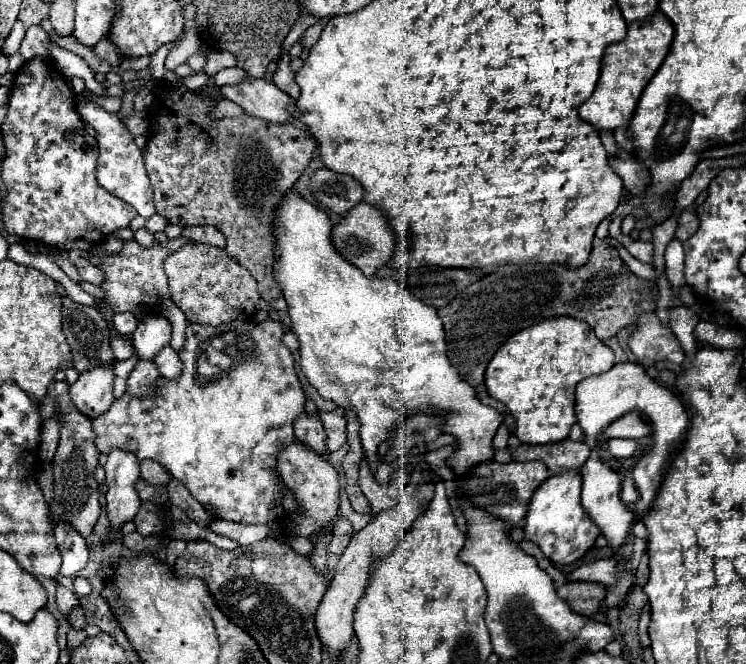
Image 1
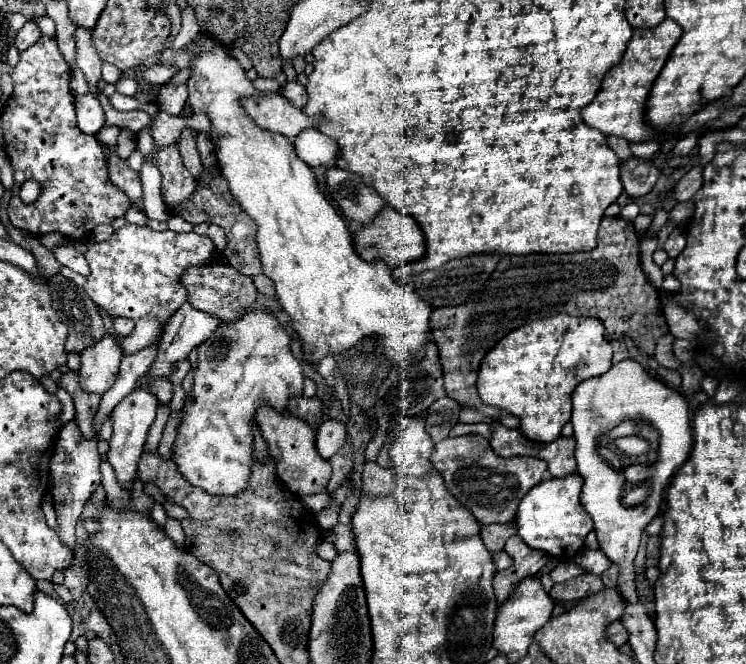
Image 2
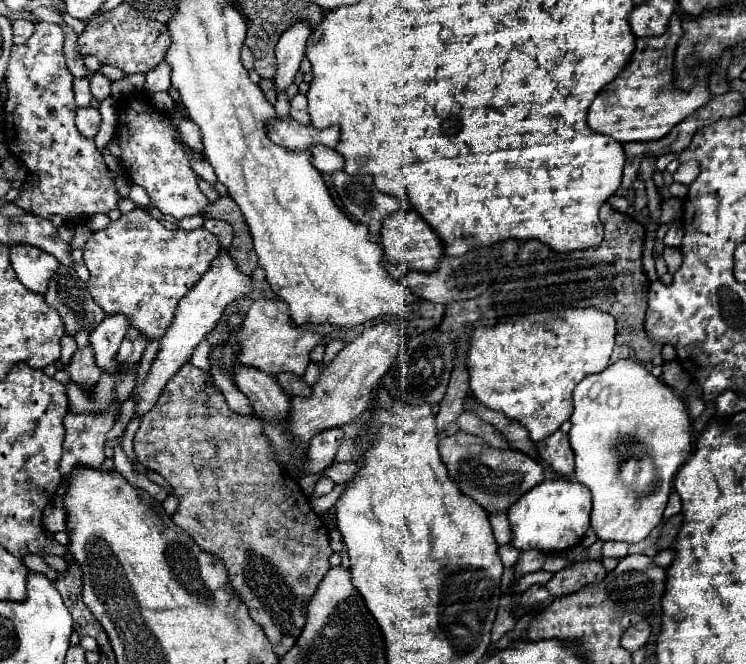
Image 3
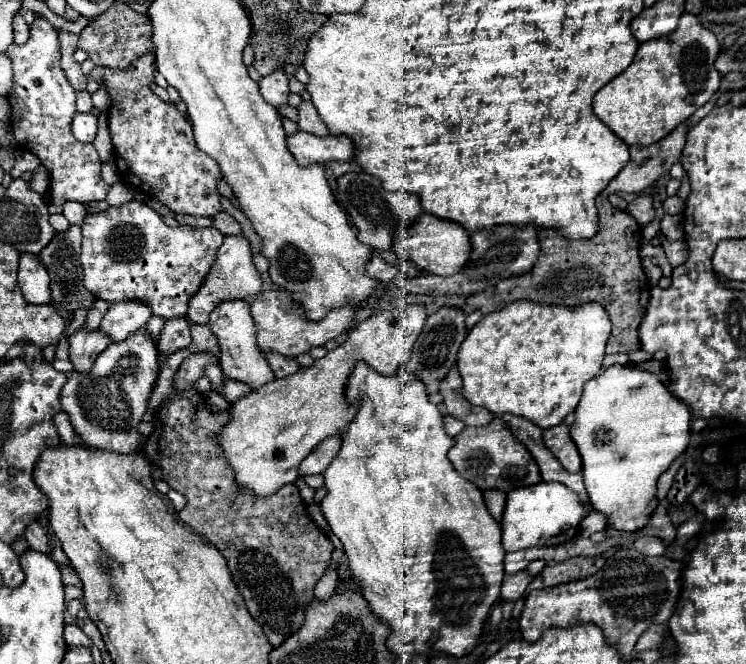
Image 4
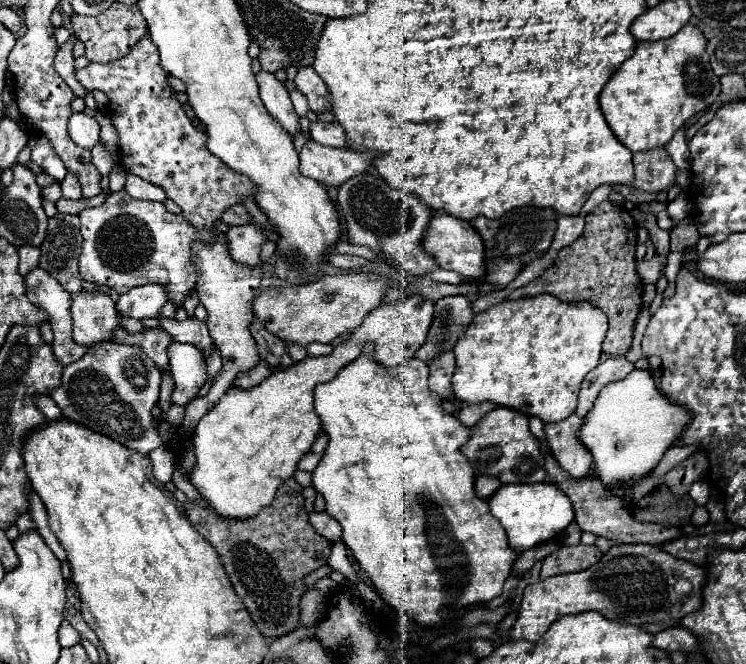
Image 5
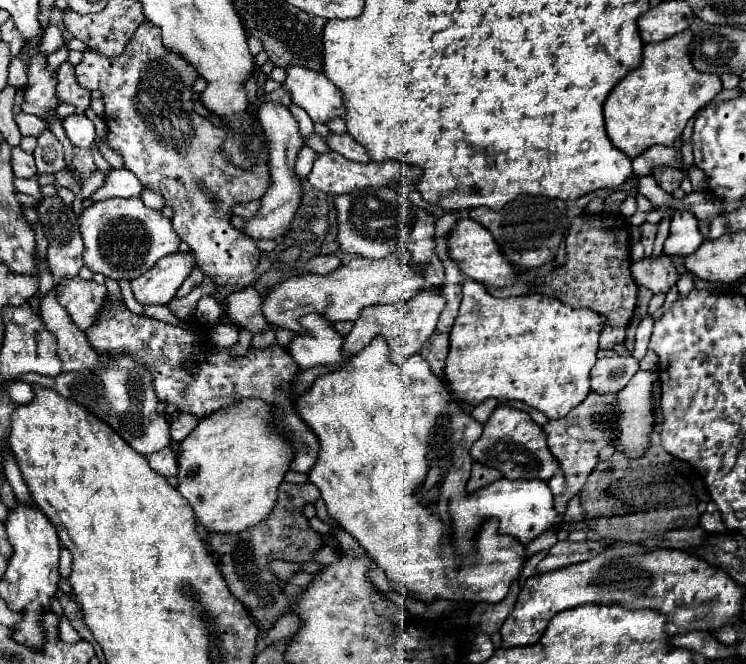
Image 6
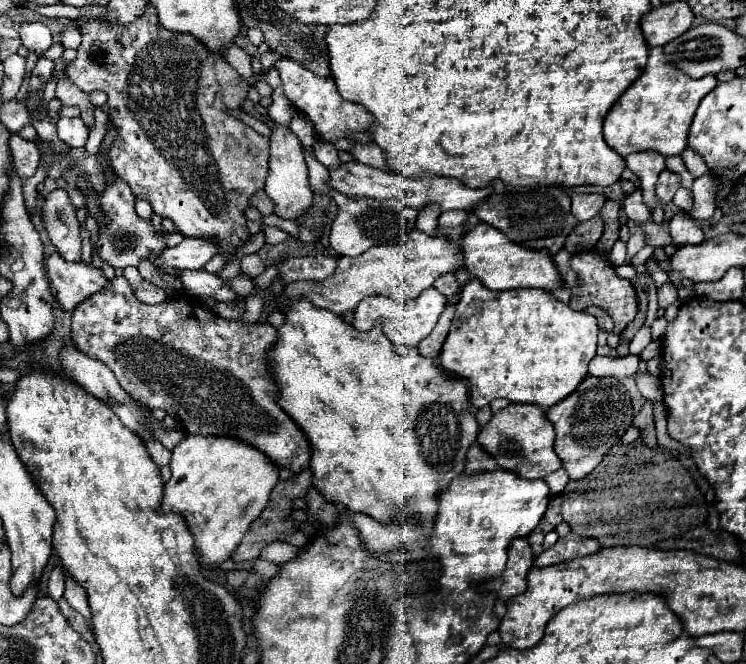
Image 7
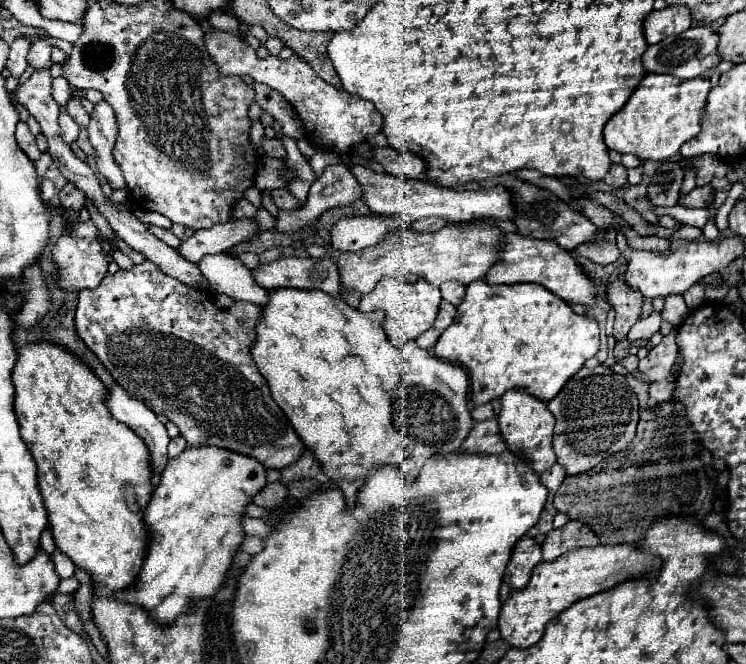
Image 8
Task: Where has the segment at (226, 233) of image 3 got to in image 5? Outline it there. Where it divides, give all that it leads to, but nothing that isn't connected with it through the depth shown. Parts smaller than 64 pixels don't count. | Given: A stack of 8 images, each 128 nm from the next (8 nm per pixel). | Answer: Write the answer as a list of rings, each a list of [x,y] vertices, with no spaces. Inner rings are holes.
[[[234,204],[234,206],[230,206],[230,208],[222,214],[222,220],[224,220],[226,224],[230,224],[230,226],[242,226],[242,224],[246,224],[246,222],[252,220],[252,214],[246,210],[244,204]]]

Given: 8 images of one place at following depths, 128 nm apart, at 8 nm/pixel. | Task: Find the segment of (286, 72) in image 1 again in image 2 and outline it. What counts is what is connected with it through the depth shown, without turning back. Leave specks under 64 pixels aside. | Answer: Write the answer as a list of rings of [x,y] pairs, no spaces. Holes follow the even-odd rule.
[[[287,81],[281,89],[281,93],[296,107],[304,109],[308,102],[305,86],[298,81]]]

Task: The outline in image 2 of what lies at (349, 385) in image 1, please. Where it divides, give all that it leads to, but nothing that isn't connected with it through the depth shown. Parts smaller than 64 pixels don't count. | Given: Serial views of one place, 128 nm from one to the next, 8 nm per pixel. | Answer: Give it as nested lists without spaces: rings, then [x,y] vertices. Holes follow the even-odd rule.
[[[200,30],[198,36],[184,46],[184,50],[192,54],[192,60],[188,64],[190,78],[186,82],[188,104],[194,114],[206,114],[212,124],[210,136],[218,160],[218,170],[228,182],[234,200],[258,224],[256,244],[260,252],[262,272],[274,282],[276,298],[290,314],[292,328],[302,338],[304,354],[310,358],[310,362],[316,364],[328,354],[340,354],[354,348],[364,336],[378,336],[378,346],[382,348],[382,352],[394,364],[406,370],[406,364],[412,362],[410,356],[422,350],[422,344],[430,340],[428,318],[432,308],[424,300],[420,300],[414,290],[394,282],[382,260],[366,264],[366,260],[362,260],[358,252],[354,252],[354,234],[348,230],[348,224],[338,214],[338,210],[324,198],[310,166],[296,156],[294,144],[284,136],[276,136],[258,128],[246,116],[240,100],[256,98],[258,90],[246,78],[246,70],[238,64],[230,50],[218,44],[214,36],[208,36],[206,30]]]

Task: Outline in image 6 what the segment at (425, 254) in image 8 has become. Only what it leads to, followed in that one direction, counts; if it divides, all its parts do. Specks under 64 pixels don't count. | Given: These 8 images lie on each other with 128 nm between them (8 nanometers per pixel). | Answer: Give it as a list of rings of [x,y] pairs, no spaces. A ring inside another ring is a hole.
[[[394,252],[386,258],[368,260],[354,258],[352,262],[340,266],[328,276],[306,274],[292,276],[280,282],[262,302],[262,312],[268,322],[292,332],[300,332],[300,316],[310,312],[322,312],[330,322],[336,320],[356,320],[360,310],[374,304],[394,304],[400,300],[410,300],[426,284],[422,266],[408,266],[408,252]]]

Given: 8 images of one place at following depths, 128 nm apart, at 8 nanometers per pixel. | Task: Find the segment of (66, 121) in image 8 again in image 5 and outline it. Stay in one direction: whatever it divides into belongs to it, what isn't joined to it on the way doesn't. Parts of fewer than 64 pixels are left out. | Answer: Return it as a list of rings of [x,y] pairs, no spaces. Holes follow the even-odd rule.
[[[80,112],[80,114],[72,114],[72,116],[70,116],[68,132],[70,132],[70,138],[72,138],[78,146],[92,150],[94,144],[98,142],[100,126],[98,126],[98,122],[96,122],[92,116],[86,116],[84,112]]]

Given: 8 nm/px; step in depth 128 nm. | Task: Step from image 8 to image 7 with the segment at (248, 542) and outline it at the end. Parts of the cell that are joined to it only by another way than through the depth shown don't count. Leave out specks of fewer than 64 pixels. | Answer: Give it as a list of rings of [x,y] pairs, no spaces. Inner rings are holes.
[[[272,542],[272,544],[268,544],[268,548],[264,548],[260,552],[260,558],[276,562],[276,564],[282,564],[286,560],[292,560],[296,554],[298,554],[296,546],[286,544],[286,542]]]

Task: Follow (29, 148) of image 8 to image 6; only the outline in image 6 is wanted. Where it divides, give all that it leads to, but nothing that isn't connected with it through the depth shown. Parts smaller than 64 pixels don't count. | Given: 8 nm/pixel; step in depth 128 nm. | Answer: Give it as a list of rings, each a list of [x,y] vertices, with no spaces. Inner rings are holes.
[[[20,146],[12,148],[12,168],[16,178],[32,178],[36,174],[34,154],[24,152]]]

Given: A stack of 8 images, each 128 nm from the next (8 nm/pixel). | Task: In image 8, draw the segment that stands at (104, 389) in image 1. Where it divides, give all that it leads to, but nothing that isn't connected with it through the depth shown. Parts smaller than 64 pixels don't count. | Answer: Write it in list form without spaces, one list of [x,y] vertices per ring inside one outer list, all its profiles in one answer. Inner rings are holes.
[[[254,218],[228,220],[224,224],[214,224],[208,230],[196,230],[192,238],[178,246],[178,252],[190,260],[198,262],[206,254],[220,254],[238,242],[250,240],[260,234],[260,226]]]

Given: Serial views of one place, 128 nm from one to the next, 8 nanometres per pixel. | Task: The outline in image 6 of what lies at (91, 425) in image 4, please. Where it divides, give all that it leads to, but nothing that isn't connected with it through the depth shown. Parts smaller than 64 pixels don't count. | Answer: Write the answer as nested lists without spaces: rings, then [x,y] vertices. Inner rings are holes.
[[[102,358],[102,366],[96,370],[84,370],[78,374],[58,374],[58,376],[42,376],[42,374],[22,374],[22,382],[40,384],[44,388],[50,388],[66,398],[72,398],[86,406],[90,412],[94,412],[100,420],[108,422],[136,452],[148,456],[152,452],[158,452],[160,448],[166,448],[172,444],[170,438],[170,424],[162,414],[158,414],[158,398],[152,390],[152,374],[148,368],[144,368],[134,358]]]

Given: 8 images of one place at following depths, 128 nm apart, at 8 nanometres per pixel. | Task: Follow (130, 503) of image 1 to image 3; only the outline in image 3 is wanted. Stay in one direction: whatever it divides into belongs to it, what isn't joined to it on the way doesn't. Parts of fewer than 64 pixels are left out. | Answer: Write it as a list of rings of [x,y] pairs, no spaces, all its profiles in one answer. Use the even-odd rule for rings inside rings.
[[[222,248],[218,252],[218,256],[214,258],[214,264],[210,264],[208,272],[202,276],[202,280],[180,300],[180,304],[176,308],[174,324],[160,338],[160,352],[158,352],[158,356],[156,356],[152,368],[150,368],[150,374],[148,374],[146,382],[138,388],[136,414],[146,414],[154,406],[154,402],[158,400],[164,384],[174,376],[174,372],[178,372],[178,368],[184,362],[188,362],[188,358],[192,356],[194,348],[206,338],[206,334],[214,330],[214,326],[222,318],[226,306],[232,304],[238,298],[248,296],[254,290],[256,288],[254,288],[252,278],[246,276],[244,272],[238,272],[238,266],[234,264],[234,258],[230,256],[230,252]]]

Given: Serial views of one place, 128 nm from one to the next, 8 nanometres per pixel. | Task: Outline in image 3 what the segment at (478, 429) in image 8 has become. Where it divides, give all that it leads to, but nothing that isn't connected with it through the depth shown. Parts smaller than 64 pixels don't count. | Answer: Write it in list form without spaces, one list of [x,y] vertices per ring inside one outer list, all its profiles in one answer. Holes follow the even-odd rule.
[[[496,512],[494,516],[490,516],[492,528],[494,528],[494,538],[498,540],[498,544],[508,544],[510,542],[510,524],[506,518],[506,512]]]

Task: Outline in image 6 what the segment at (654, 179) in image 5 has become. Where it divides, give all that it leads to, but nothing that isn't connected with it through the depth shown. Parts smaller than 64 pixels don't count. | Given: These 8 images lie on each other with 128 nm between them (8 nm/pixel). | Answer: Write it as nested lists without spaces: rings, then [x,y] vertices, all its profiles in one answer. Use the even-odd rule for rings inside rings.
[[[695,165],[689,169],[689,179],[694,192],[701,192],[707,189],[707,177],[704,172]],[[670,166],[654,168],[652,176],[656,178],[658,186],[660,186],[664,192],[668,192],[668,194],[672,194],[674,190],[678,190],[678,188],[680,188],[680,182],[682,182],[682,172],[680,172],[678,168],[670,168]]]

